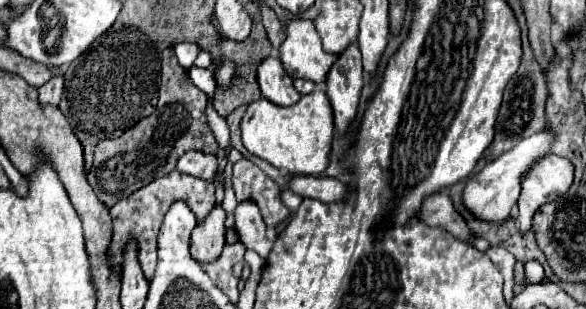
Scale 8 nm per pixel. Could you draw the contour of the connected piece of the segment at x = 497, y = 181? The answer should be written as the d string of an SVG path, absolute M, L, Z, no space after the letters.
M542 130L530 138L524 138L518 146L514 146L510 152L498 156L496 160L492 160L490 164L486 164L476 176L472 176L468 182L466 182L466 188L462 192L462 204L464 208L476 216L478 220L484 220L484 222L502 222L506 220L514 206L516 206L516 200L518 200L518 194L520 194L520 180L522 180L522 174L538 160L542 158L544 154L550 152L550 146L554 142L554 136L548 132L548 130Z

